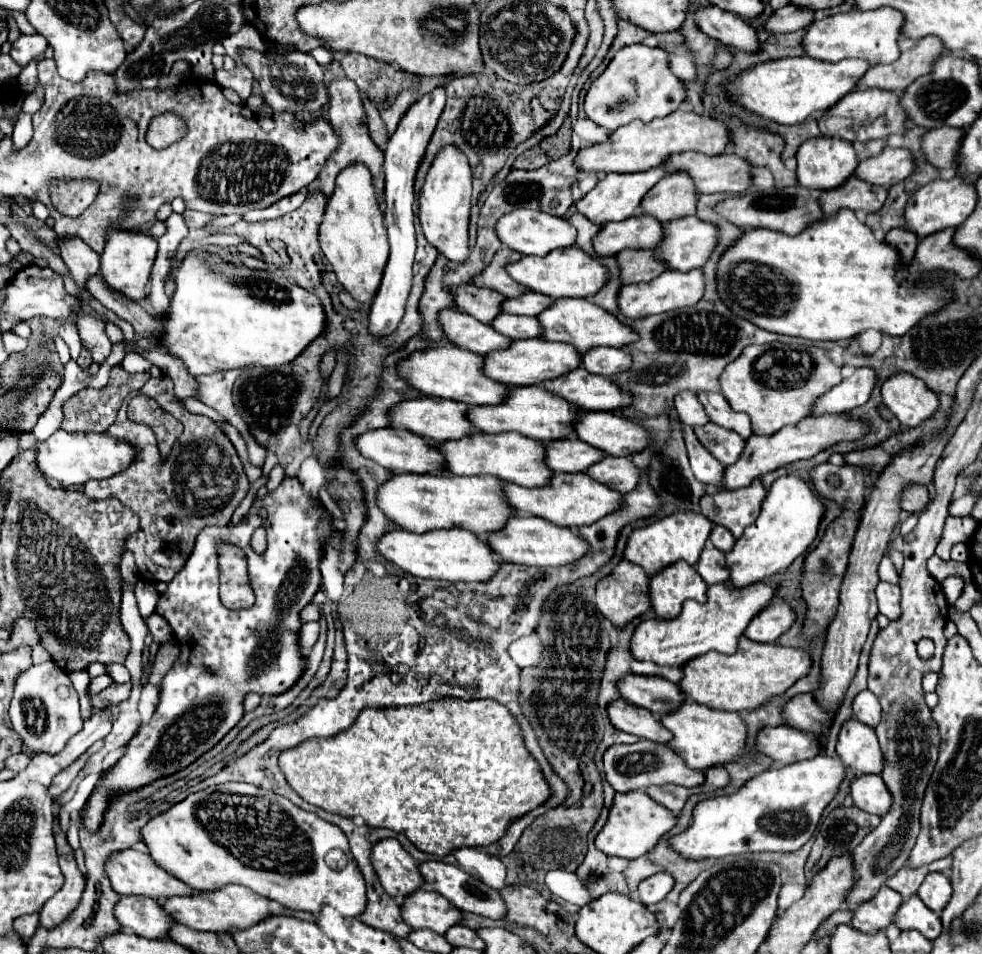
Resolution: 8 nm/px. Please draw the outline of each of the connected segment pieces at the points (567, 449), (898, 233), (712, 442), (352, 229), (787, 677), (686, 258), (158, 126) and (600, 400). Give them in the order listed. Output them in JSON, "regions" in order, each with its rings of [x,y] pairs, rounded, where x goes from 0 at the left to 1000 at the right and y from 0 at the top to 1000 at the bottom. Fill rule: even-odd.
{"regions":[[[[588,458],[565,460],[557,464],[555,487],[561,494],[575,494],[575,496],[594,496],[600,485],[608,485],[614,481],[614,473],[600,469],[598,464],[590,462]]],[[[920,238],[918,240],[907,240],[903,246],[901,246],[901,255],[911,259],[913,265],[915,265],[915,274],[920,276],[920,280],[924,280],[930,271],[930,263],[936,255],[936,251],[928,244],[928,242],[922,242]]],[[[722,441],[714,448],[708,448],[708,456],[710,456],[712,464],[720,473],[724,473],[738,490],[751,483],[751,479],[757,473],[757,464],[759,464],[753,454],[738,450],[726,441]]],[[[357,171],[343,183],[341,200],[331,215],[325,253],[329,267],[339,278],[347,299],[359,309],[359,313],[378,320],[396,269],[396,255],[390,221],[382,204],[380,183],[370,171]]],[[[761,668],[753,670],[753,678],[746,687],[718,684],[708,691],[702,691],[693,703],[696,712],[691,714],[693,726],[706,735],[736,743],[736,745],[763,745],[777,739],[785,729],[801,724],[812,712],[822,708],[826,699],[826,689],[818,680],[803,680],[785,674],[769,674]]],[[[693,227],[675,236],[675,248],[667,257],[665,267],[685,284],[702,284],[714,280],[730,255],[730,240],[710,227]]],[[[168,116],[164,121],[158,121],[156,129],[150,133],[150,150],[158,156],[166,156],[178,148],[184,146],[184,139],[188,139],[190,133],[184,123],[180,123],[174,116]]],[[[594,385],[584,387],[569,397],[559,397],[553,401],[553,406],[563,414],[573,416],[581,425],[598,431],[628,431],[641,425],[641,412],[632,410],[622,397],[598,391]]]]}

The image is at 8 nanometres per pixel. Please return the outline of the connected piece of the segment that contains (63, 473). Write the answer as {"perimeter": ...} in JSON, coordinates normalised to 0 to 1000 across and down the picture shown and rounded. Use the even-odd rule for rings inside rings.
{"perimeter":[[[56,452],[50,460],[40,462],[34,454],[21,454],[19,456],[19,471],[25,471],[27,466],[36,466],[38,473],[38,487],[48,500],[56,500],[62,504],[64,510],[72,508],[85,508],[91,502],[107,502],[113,500],[125,490],[129,490],[135,481],[135,471],[127,462],[115,460],[109,454],[68,454],[68,452]]]}

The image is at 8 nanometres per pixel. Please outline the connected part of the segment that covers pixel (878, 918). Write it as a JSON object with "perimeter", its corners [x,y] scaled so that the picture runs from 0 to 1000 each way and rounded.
{"perimeter":[[[897,930],[895,936],[877,947],[873,953],[869,953],[869,963],[867,963],[867,970],[879,978],[889,978],[889,976],[895,976],[903,970],[907,970],[907,963],[913,955],[913,949],[920,947],[920,940],[905,932],[905,930]]]}

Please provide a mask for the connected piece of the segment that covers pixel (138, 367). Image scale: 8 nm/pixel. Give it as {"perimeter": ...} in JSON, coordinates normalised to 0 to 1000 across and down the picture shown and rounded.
{"perimeter":[[[129,370],[127,376],[121,381],[121,385],[129,391],[142,391],[142,389],[152,389],[154,381],[148,374],[144,374],[142,370]]]}

